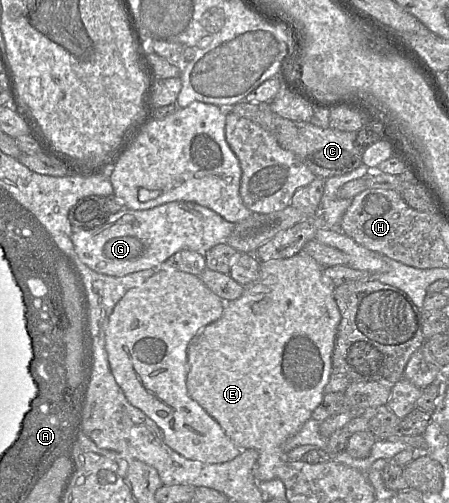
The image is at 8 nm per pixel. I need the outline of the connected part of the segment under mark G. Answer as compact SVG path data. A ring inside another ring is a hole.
M176 201L146 210L120 210L110 214L107 221L100 226L75 232L72 240L78 258L88 268L100 274L120 277L149 268L162 267L170 256L181 250L205 255L212 247L226 243L235 226L235 223L226 221L206 207L194 202Z

